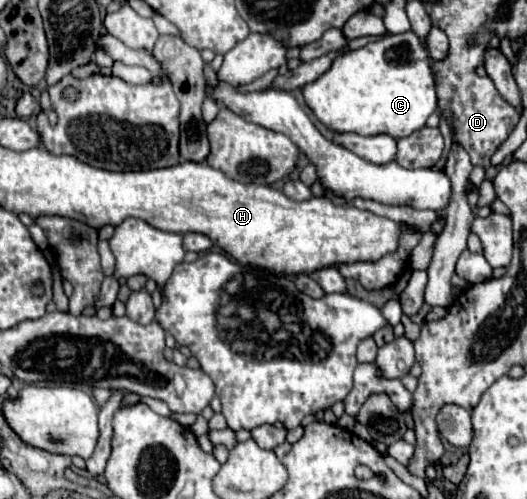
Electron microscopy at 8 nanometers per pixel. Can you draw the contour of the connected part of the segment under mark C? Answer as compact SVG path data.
M413 31L387 35L381 41L367 43L365 47L349 51L341 59L335 59L327 73L323 73L319 79L303 87L303 99L305 99L305 105L313 111L313 115L331 131L359 133L359 135L387 133L395 139L409 137L413 131L423 129L427 117L437 111L431 59L427 55L427 49L413 35Z

